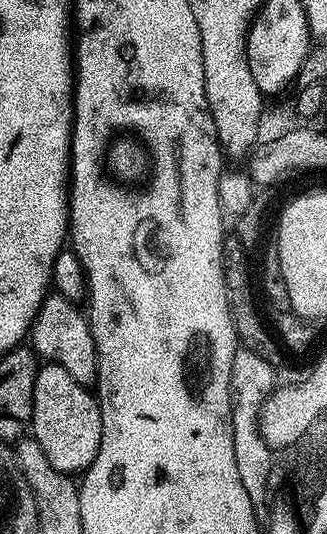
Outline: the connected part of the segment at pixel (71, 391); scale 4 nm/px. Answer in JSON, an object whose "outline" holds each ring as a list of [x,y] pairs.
{"outline":[[[43,364],[34,384],[29,432],[36,443],[40,443],[48,463],[52,463],[56,471],[71,475],[85,474],[96,459],[102,442],[102,416],[97,396],[87,386],[76,383],[64,367]]]}

